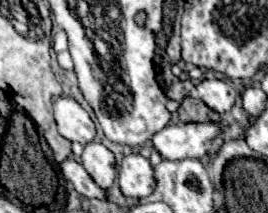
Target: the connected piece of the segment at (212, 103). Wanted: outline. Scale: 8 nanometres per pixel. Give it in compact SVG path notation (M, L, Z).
M203 80L197 88L195 88L195 94L197 98L201 98L211 110L223 114L223 112L229 112L235 104L235 98L237 98L237 92L235 88L225 82L225 80Z

